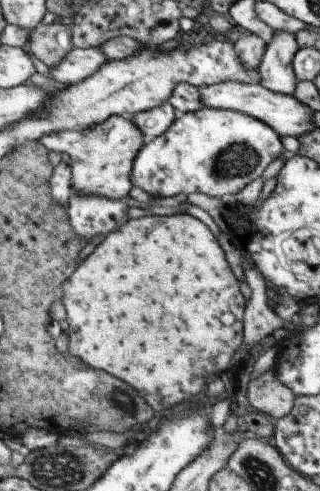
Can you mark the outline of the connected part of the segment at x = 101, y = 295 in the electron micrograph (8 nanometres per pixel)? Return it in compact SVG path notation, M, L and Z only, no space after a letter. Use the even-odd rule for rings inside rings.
M188 214L145 215L138 219L128 220L116 231L109 233L94 248L93 252L81 262L79 268L64 282L63 288L64 297L61 302L66 308L66 320L69 324L69 352L85 361L87 365L108 372L121 378L123 382L131 384L154 410L159 410L159 412L171 410L173 406L183 406L183 402L191 402L191 398L199 398L200 392L208 392L207 383L218 377L218 374L227 374L227 370L231 370L231 362L235 362L235 352L244 344L244 329L246 327L244 322L249 300L243 298L243 294L239 290L239 280L233 274L233 270L225 258L225 252L219 246L213 232L209 230L209 226ZM225 312L231 312L235 318L234 323L229 327L219 324L219 320L217 320Z

